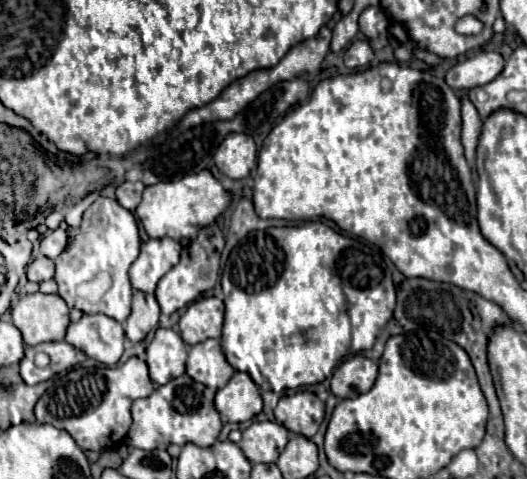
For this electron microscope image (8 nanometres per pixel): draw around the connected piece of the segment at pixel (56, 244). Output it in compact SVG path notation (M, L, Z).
M56 229L56 231L48 231L42 241L40 241L40 251L48 257L48 259L56 259L64 247L68 243L68 235L64 229Z

